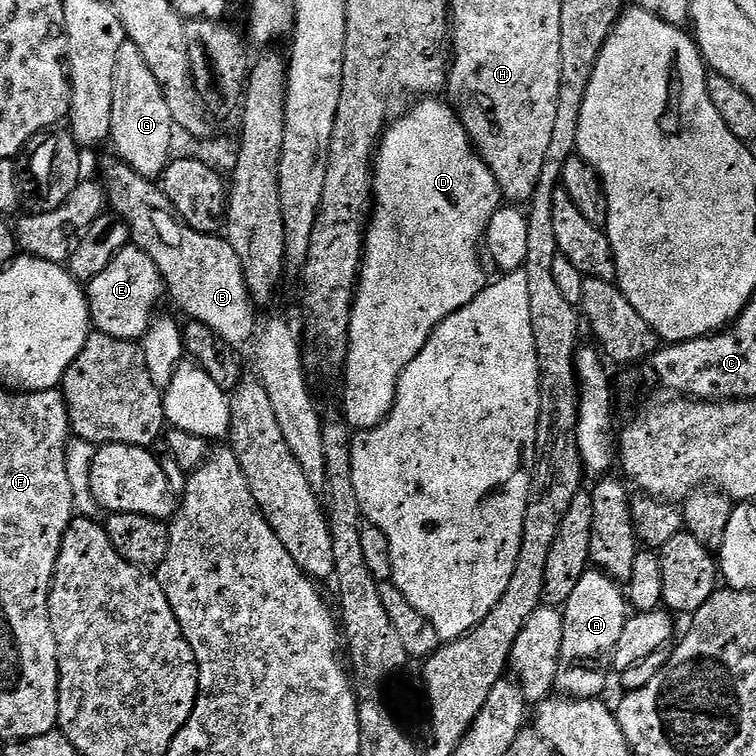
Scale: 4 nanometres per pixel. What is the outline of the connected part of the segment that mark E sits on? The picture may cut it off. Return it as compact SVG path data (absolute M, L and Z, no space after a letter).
M129 246L120 251L118 258L114 258L114 262L110 262L110 266L106 266L98 278L87 281L86 295L95 331L110 338L140 342L157 315L156 307L160 299L165 299L166 289L162 274L158 266L154 266L150 254Z

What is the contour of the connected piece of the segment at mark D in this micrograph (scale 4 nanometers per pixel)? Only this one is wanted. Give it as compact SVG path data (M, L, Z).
M424 98L413 103L410 110L405 111L399 118L393 119L385 128L380 137L380 146L376 150L374 171L372 174L372 195L374 197L374 215L366 228L364 237L364 258L360 262L360 278L356 290L356 301L352 303L352 321L350 322L350 334L348 335L348 360L344 364L342 381L344 380L344 408L349 429L363 430L373 428L381 424L390 414L392 403L396 397L396 382L400 373L414 362L414 358L426 346L426 342L432 337L432 331L440 325L450 314L462 310L486 287L484 272L480 269L480 256L476 253L476 247L481 247L484 231L488 228L490 218L502 206L500 187L494 178L494 174L474 151L462 122L457 118L456 111L451 103L440 98Z

